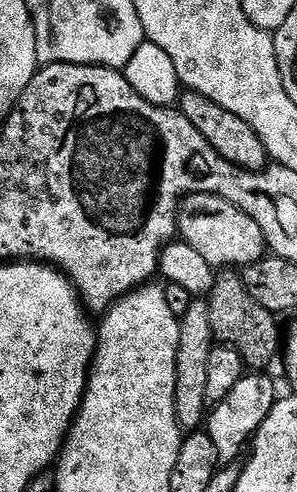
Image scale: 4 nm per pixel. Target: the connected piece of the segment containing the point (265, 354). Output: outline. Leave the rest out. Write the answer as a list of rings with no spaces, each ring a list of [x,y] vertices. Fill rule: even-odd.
[[[223,271],[215,278],[209,294],[209,323],[213,323],[216,342],[231,345],[241,355],[244,366],[251,371],[270,370],[271,360],[281,353],[281,329],[276,314],[270,313],[245,287],[242,276],[235,271]]]

